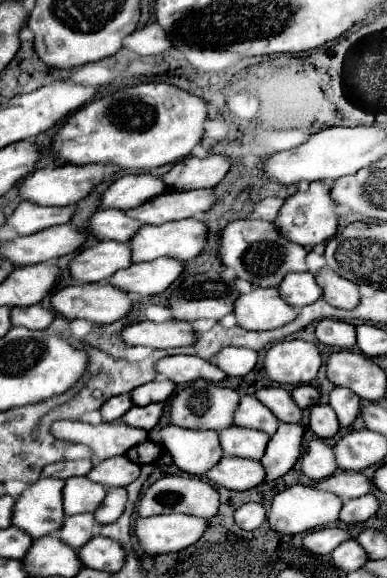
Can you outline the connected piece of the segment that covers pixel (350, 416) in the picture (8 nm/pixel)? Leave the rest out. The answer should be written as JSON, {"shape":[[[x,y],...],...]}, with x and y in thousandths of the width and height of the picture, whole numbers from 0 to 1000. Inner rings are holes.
{"shape":[[[866,668],[850,682],[850,702],[866,709],[871,716],[871,727],[881,737],[902,737],[912,734],[912,727],[922,723],[928,716],[928,689],[902,675],[902,671],[881,671],[881,668]]]}

